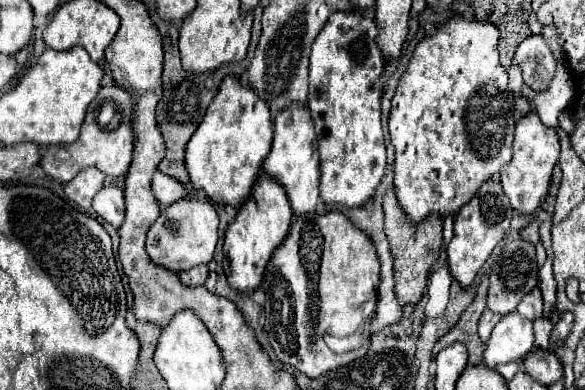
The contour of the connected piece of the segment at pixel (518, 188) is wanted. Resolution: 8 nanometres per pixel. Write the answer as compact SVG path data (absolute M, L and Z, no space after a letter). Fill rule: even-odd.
M530 113L528 117L522 117L516 123L516 133L514 133L514 155L510 165L506 165L500 173L500 183L510 199L510 205L514 211L520 215L536 215L536 209L540 207L542 199L548 193L550 187L550 177L552 169L558 161L560 155L560 139L554 129L542 125L536 113Z

